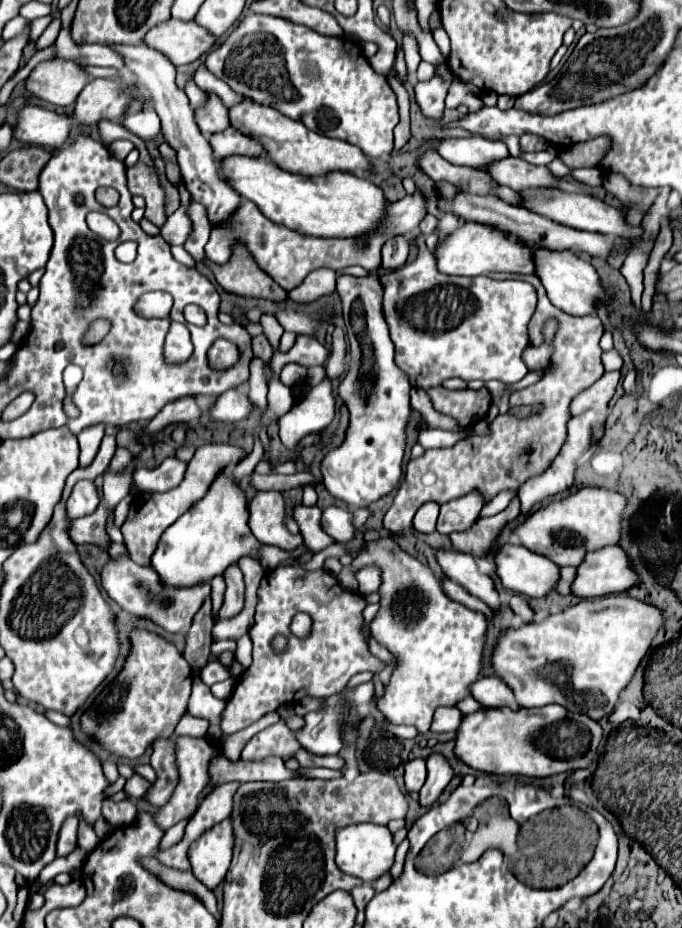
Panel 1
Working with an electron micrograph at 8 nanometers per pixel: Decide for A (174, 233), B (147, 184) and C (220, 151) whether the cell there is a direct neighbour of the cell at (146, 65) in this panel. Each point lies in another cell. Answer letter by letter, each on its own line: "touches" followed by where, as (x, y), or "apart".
A: touches (187, 190)
B: apart
C: touches (211, 154)

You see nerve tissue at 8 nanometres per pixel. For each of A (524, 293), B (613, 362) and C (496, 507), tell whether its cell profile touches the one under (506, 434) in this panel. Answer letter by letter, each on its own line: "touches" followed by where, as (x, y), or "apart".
A: touches (536, 303)
B: touches (602, 362)
C: touches (502, 491)

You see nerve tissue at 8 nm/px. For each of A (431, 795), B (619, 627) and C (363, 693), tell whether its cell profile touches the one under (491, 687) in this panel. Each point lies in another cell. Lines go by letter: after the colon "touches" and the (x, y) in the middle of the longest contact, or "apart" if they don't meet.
A: apart
B: touches (510, 688)
C: apart

